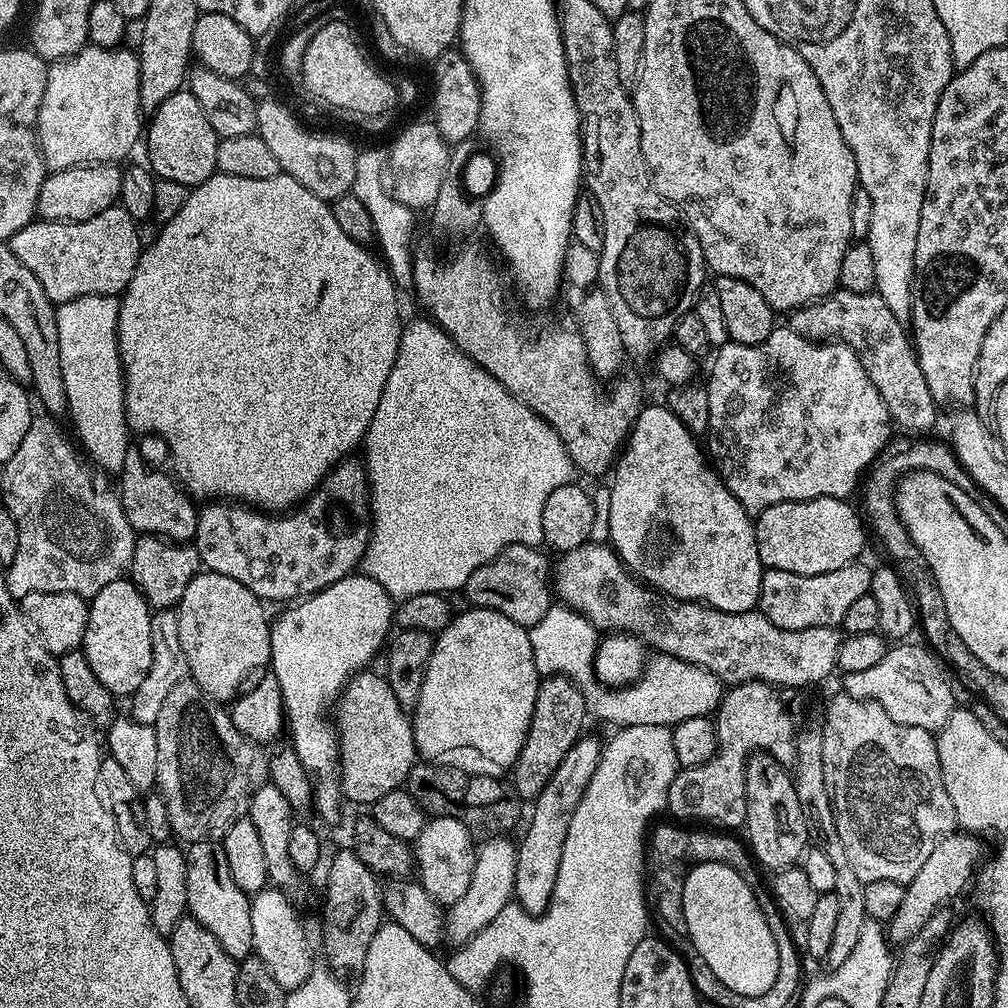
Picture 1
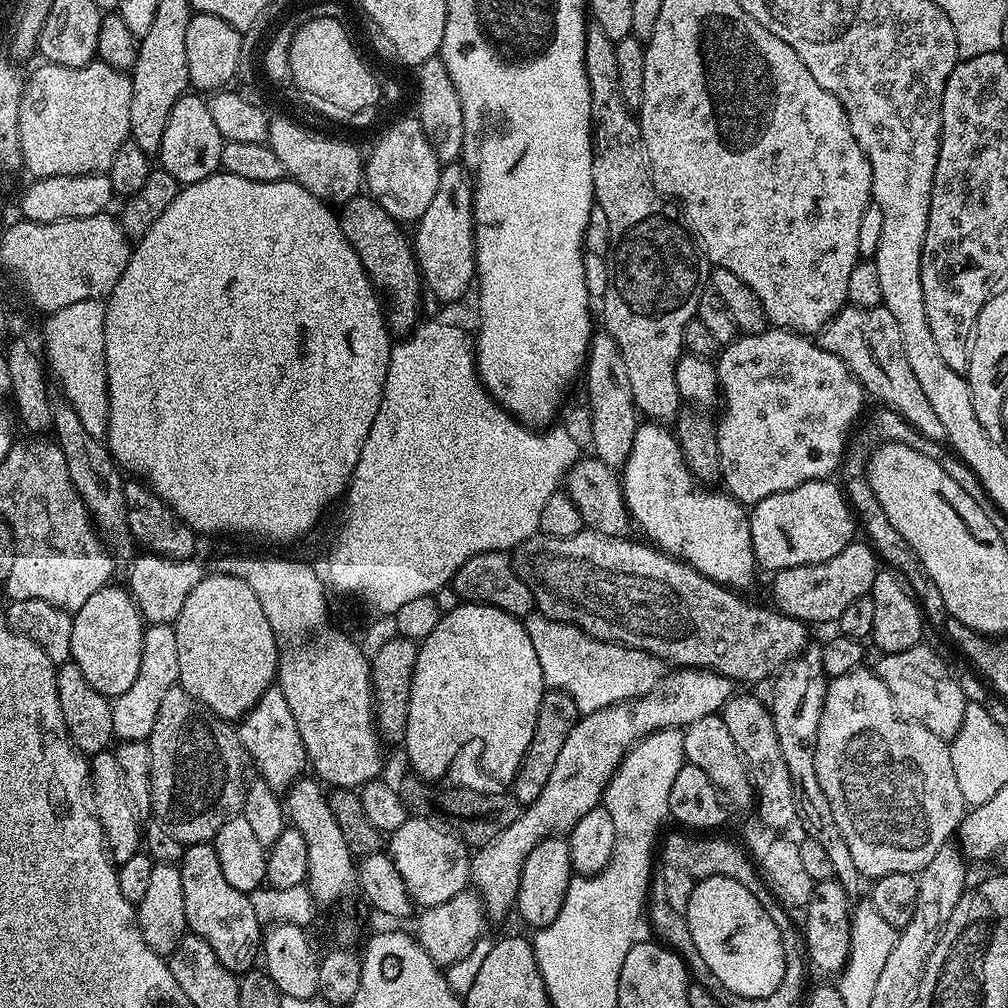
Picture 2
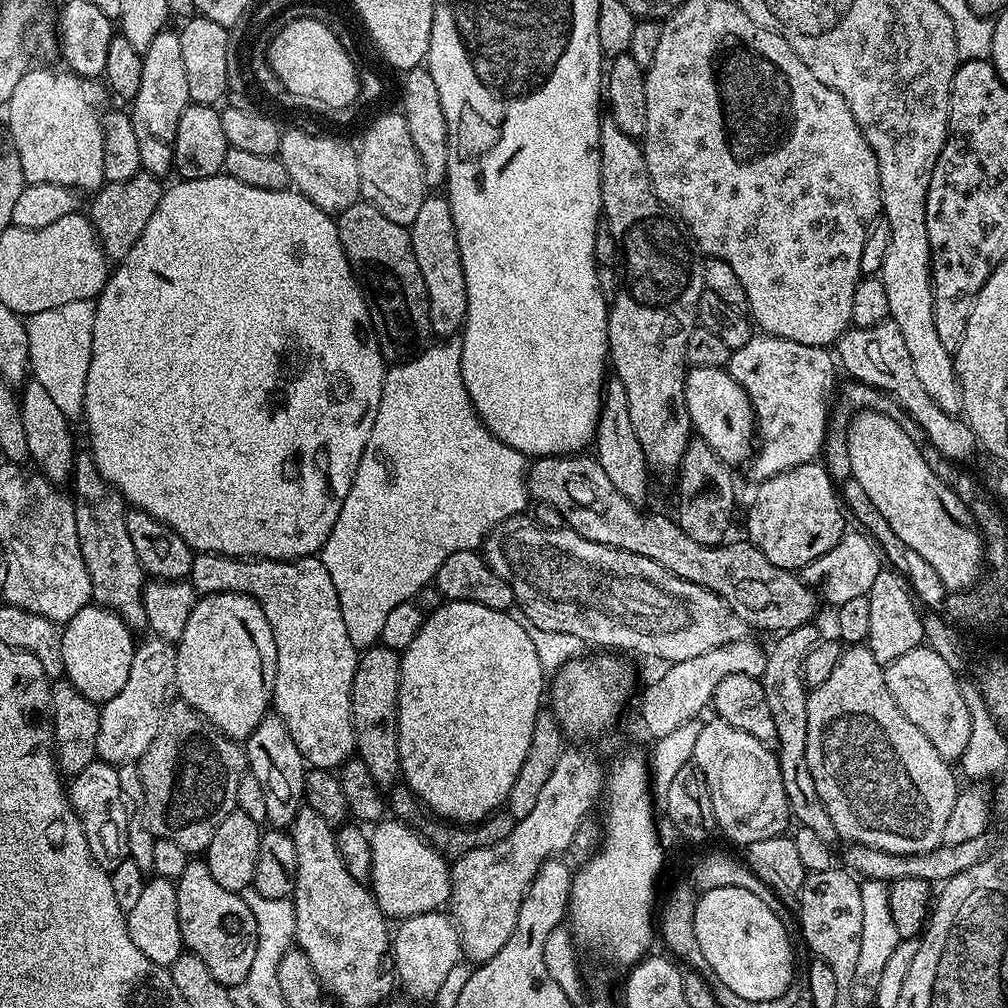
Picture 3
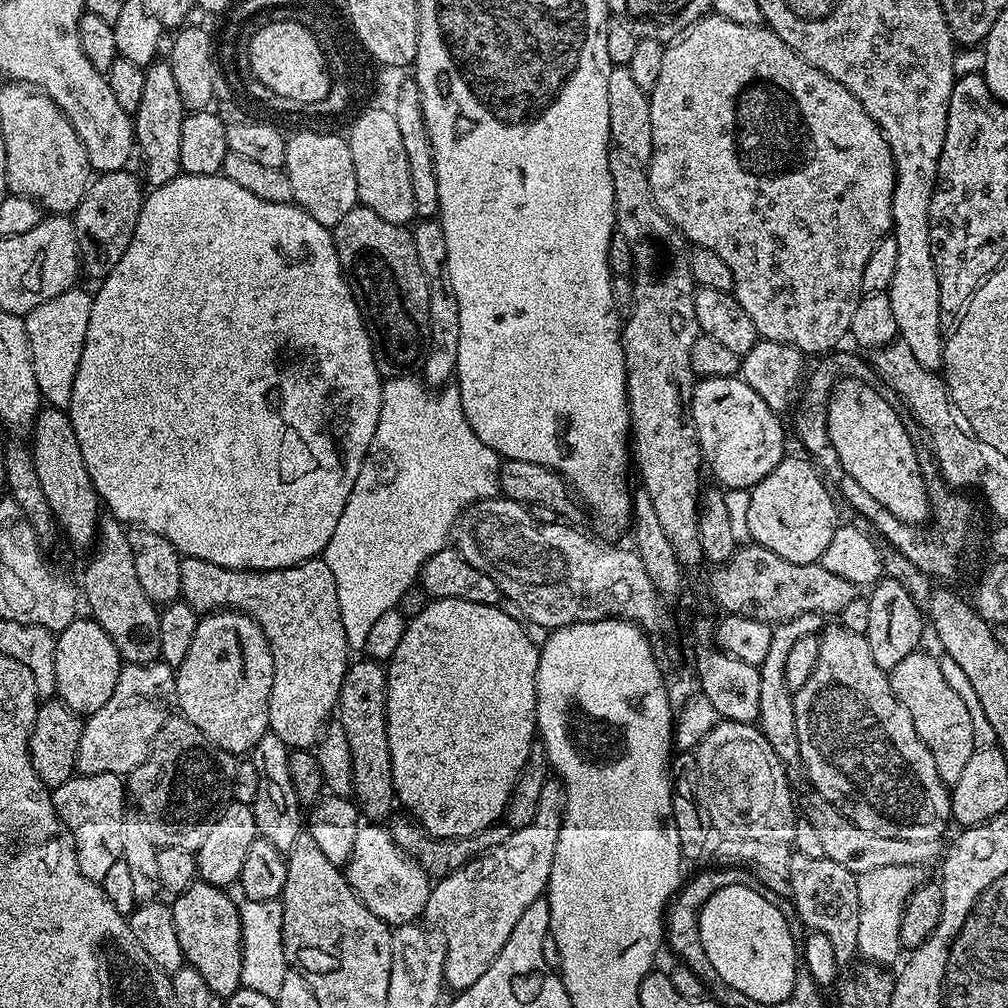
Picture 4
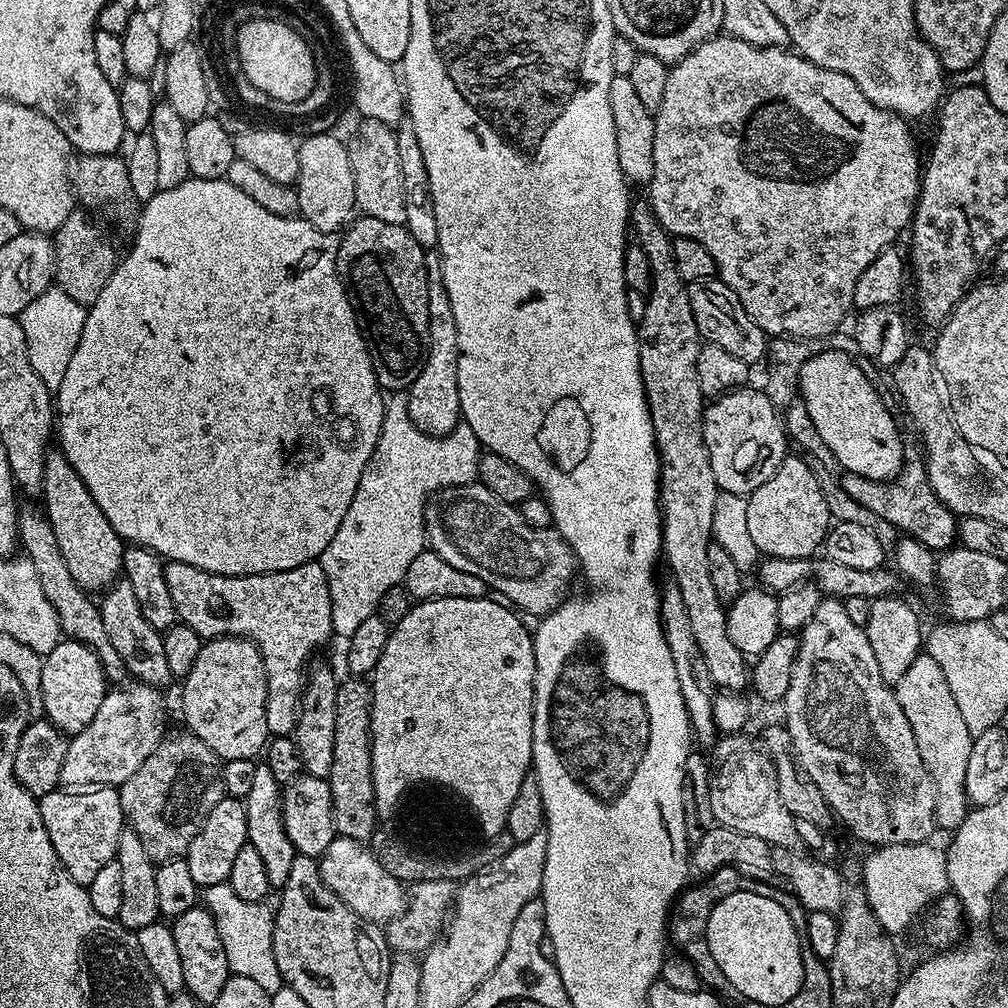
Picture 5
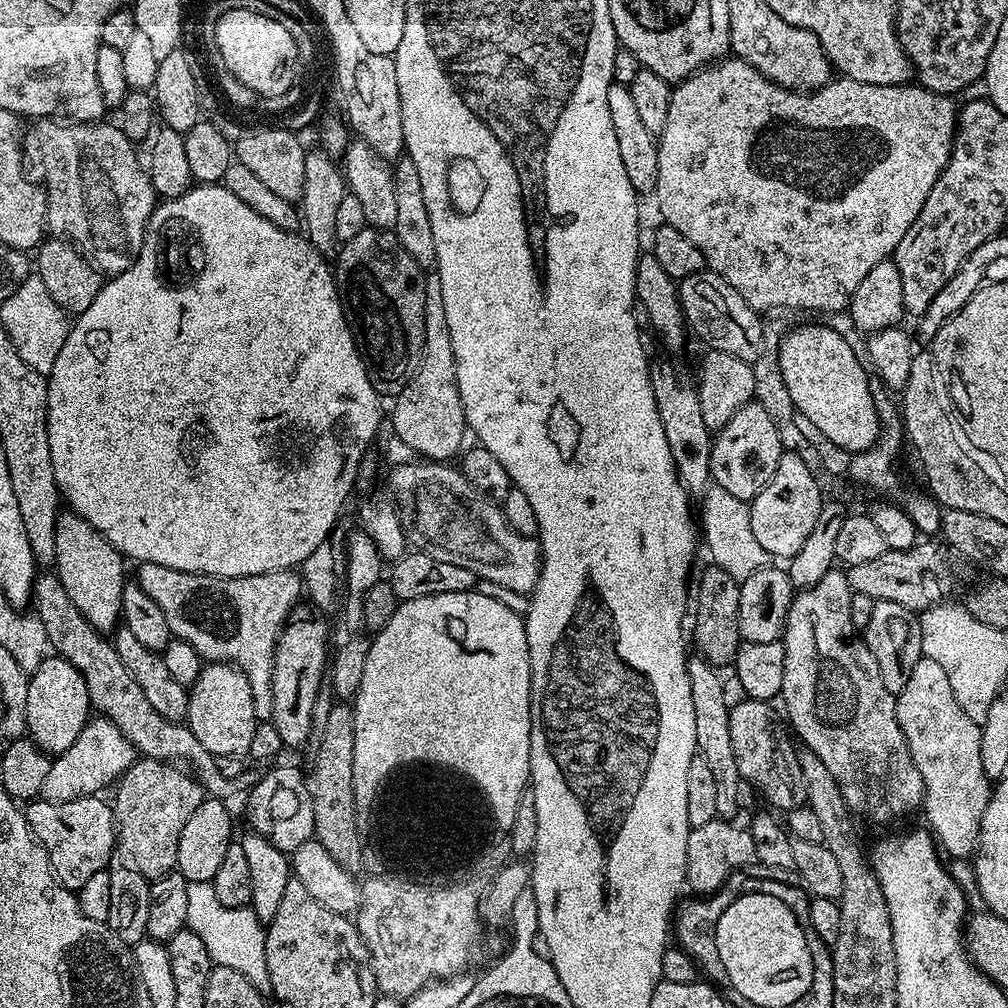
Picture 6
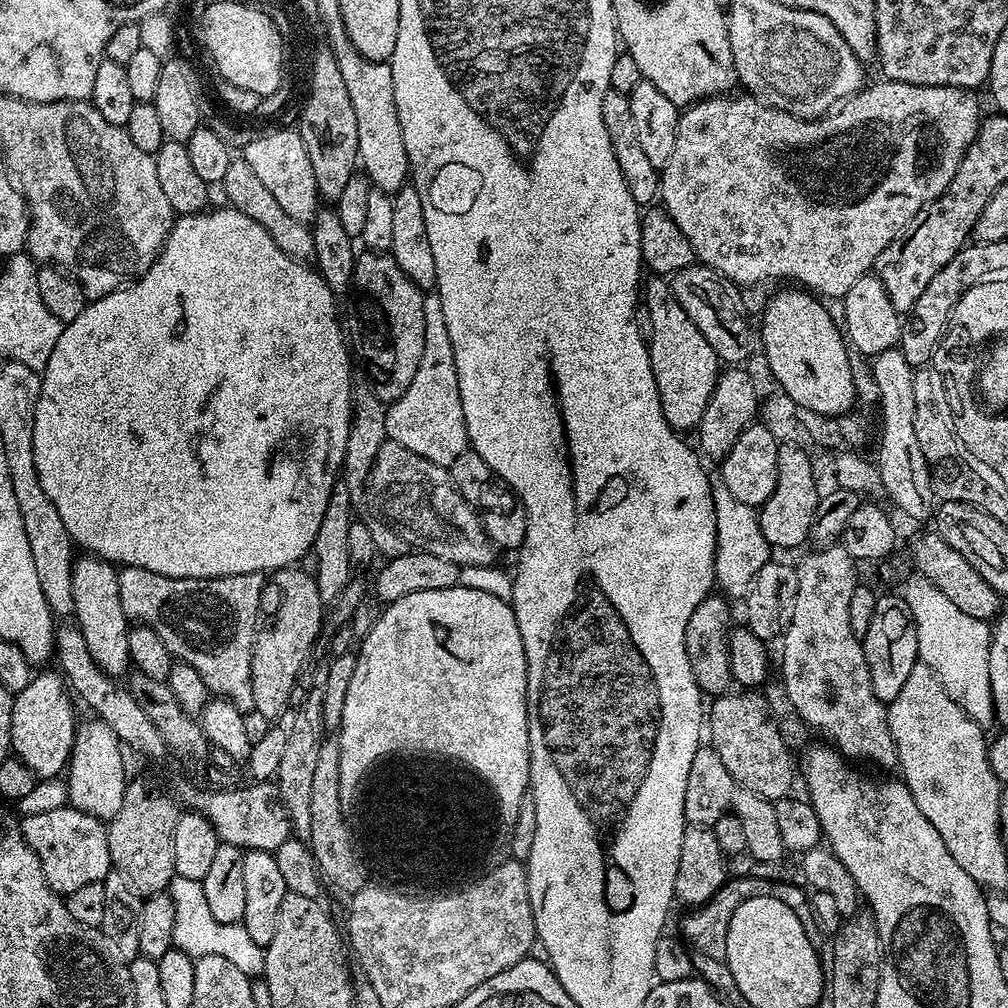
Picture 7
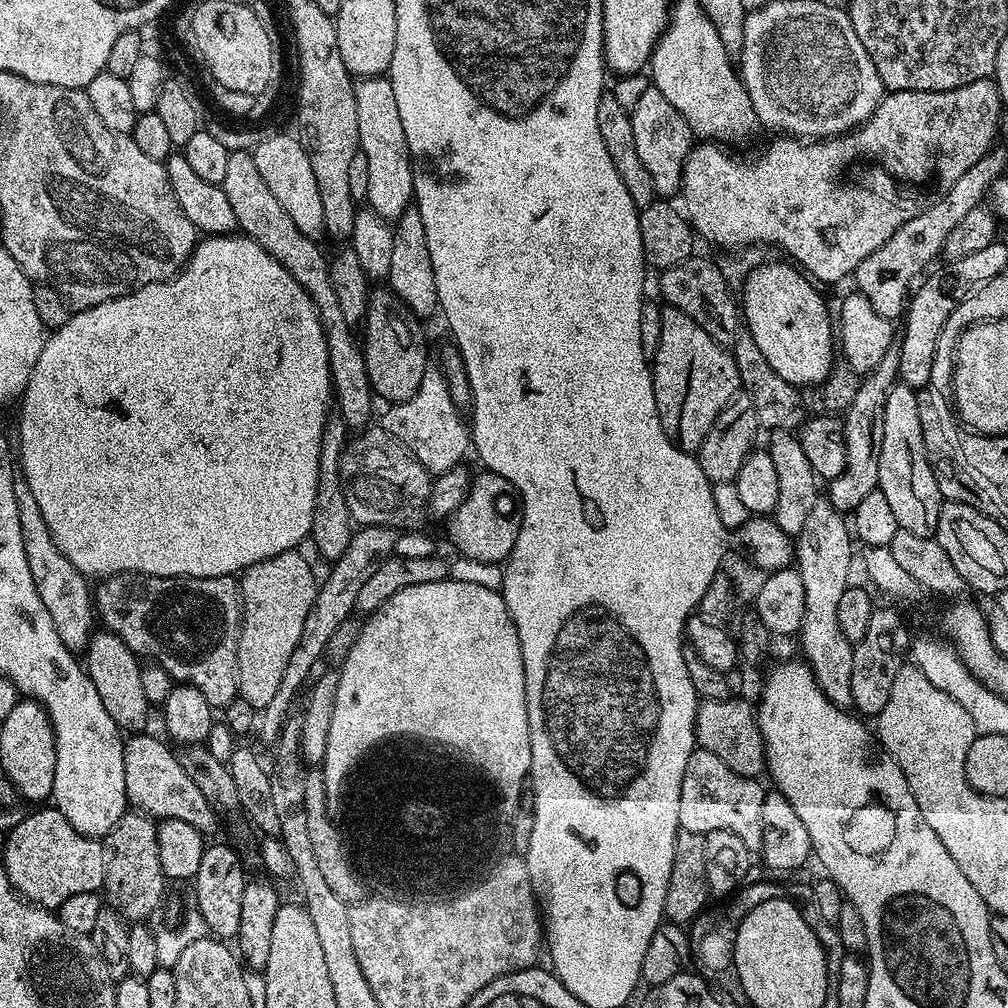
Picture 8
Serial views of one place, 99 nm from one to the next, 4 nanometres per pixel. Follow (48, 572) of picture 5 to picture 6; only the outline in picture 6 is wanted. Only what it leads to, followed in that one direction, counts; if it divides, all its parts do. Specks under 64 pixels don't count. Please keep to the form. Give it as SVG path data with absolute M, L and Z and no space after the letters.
M41 571L34 581L35 604L35 615L38 617L40 625L46 630L51 651L66 662L70 662L74 666L74 670L78 670L78 674L82 674L82 678L86 682L89 705L99 715L114 722L114 726L118 726L118 730L122 730L124 739L128 741L129 745L135 751L136 748L140 751L141 757L165 762L179 762L184 766L193 764L196 767L194 769L196 780L204 787L205 793L212 798L229 798L228 796L234 795L235 792L247 793L248 789L256 783L258 776L257 773L252 773L252 770L246 770L241 776L226 778L226 774L222 774L222 770L218 770L216 757L204 749L202 742L198 742L198 738L194 738L191 729L184 724L175 724L162 718L162 714L158 714L158 710L154 710L154 706L150 706L146 694L142 694L138 682L134 682L130 670L126 670L126 666L122 666L122 658L118 658L115 645L109 641L107 644L104 641L107 640L105 633L94 630L94 626L90 626L90 622L86 622L86 618L82 618L82 614L78 612L78 606L74 606L74 602L70 602L59 577L51 571Z

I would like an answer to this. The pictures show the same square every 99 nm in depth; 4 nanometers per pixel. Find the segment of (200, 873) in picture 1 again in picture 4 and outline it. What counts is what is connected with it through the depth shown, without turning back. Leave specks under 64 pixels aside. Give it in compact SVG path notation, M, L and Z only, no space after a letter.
M195 879L185 892L179 893L171 901L174 914L174 930L178 933L178 946L182 946L185 965L202 974L206 986L215 996L233 996L242 987L245 979L242 966L242 926L236 904L227 891Z

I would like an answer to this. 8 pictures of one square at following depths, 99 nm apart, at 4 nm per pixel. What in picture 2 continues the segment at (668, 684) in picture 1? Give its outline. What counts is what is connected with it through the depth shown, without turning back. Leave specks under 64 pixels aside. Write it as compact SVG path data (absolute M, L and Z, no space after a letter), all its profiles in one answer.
M532 614L523 621L523 626L526 634L530 634L534 654L538 654L538 666L542 666L545 685L549 689L570 694L580 716L623 704L626 700L637 700L654 691L666 675L665 661L654 654L627 648L625 644L596 640L572 624L546 620L539 614Z

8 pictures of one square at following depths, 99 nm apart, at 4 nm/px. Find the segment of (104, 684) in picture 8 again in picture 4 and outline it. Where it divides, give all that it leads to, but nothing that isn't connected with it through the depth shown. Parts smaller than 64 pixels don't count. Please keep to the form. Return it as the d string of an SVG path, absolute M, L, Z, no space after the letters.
M41 407L30 433L30 447L38 482L42 482L42 494L46 494L63 539L65 536L76 548L91 549L102 519L102 501L92 484L90 470L86 470L86 462L82 462L82 446L78 446L78 434L74 434L65 409Z

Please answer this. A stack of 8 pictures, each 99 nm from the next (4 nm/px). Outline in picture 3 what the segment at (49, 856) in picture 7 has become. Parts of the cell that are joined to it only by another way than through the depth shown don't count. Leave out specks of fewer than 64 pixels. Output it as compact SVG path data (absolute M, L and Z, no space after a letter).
M95 759L78 775L71 777L67 785L68 800L76 811L76 817L82 822L90 854L96 859L96 865L105 870L118 866L128 856L126 806L122 786L118 786L117 765L107 764L105 760Z

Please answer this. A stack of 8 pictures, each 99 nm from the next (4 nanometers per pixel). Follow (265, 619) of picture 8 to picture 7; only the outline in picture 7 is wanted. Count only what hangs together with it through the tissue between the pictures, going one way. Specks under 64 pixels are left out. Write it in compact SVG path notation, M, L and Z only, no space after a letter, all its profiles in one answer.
M289 566L275 573L276 588L280 591L280 609L272 628L259 633L256 645L252 647L250 674L254 690L254 711L269 718L275 718L288 704L292 687L316 644L320 623L326 620L326 606L318 594L316 577L311 571L303 572L300 566Z

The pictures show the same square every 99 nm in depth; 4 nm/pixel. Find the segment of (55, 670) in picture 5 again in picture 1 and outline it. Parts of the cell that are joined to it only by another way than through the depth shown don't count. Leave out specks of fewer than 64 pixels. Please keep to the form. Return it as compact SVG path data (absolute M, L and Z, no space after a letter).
M128 578L110 582L110 586L102 586L102 590L91 597L82 651L90 662L90 670L98 674L98 680L102 686L106 686L106 690L112 692L113 697L131 697L150 671L153 613L143 594Z

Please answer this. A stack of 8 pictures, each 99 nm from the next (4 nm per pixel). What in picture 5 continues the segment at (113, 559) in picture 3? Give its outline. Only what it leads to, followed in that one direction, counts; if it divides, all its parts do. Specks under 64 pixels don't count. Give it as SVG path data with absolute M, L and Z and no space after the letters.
M123 578L117 579L116 583L104 589L98 603L102 622L106 625L106 635L110 638L110 646L118 650L118 658L122 658L125 673L139 683L159 690L164 690L168 683L173 683L174 677L170 674L170 665L166 659L163 635L157 628L150 626L150 622L146 622L130 582Z

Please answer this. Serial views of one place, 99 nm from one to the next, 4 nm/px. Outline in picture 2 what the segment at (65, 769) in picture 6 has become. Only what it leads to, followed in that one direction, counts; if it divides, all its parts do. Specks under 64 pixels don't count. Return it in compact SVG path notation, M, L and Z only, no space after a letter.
M168 624L149 625L143 636L142 666L134 686L126 690L126 694L115 697L111 701L114 714L114 737L117 741L145 741L157 721L158 709L166 691L179 683L180 667L178 666L178 646L175 629Z

